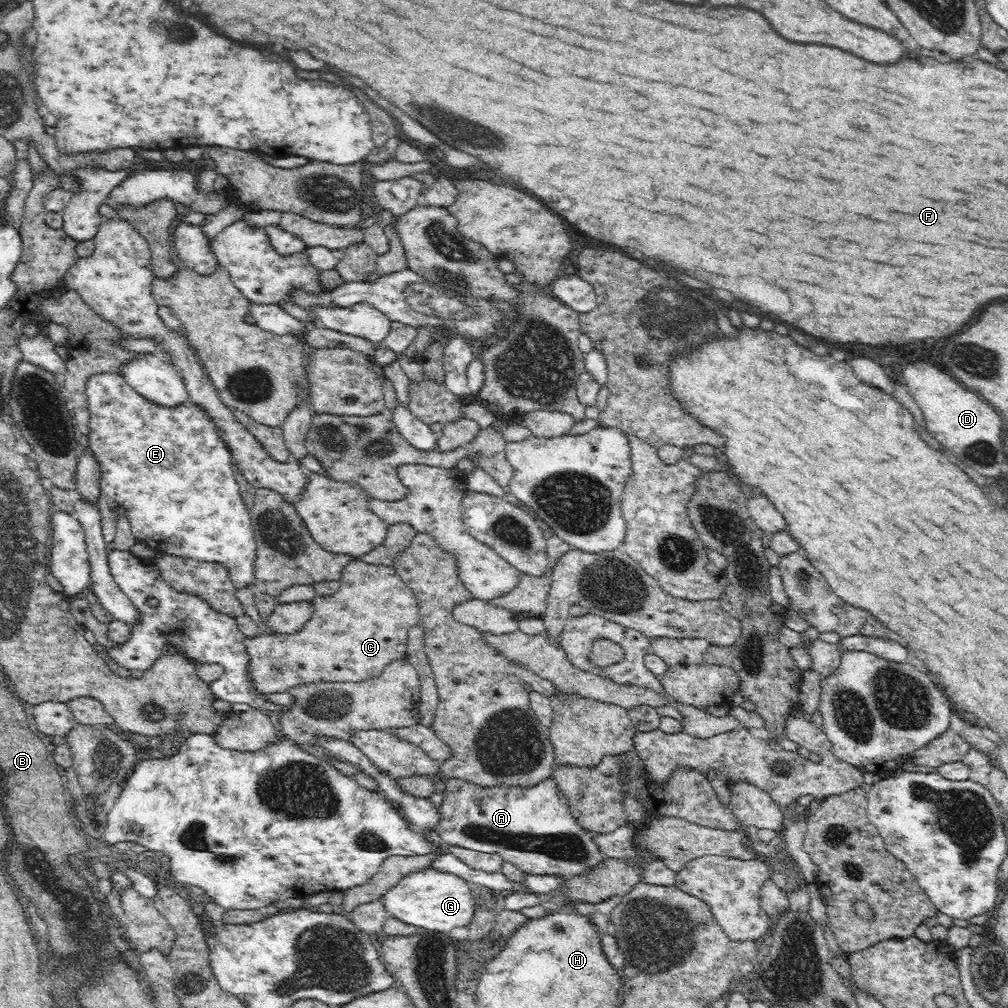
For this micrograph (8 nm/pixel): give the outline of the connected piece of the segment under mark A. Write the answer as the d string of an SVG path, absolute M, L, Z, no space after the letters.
M450 778L442 792L443 803L439 808L436 830L446 845L497 854L504 862L515 864L526 875L556 875L570 879L594 869L606 858L596 846L594 834L580 826L571 814L566 797L554 778L544 779L532 787L482 787L459 778Z

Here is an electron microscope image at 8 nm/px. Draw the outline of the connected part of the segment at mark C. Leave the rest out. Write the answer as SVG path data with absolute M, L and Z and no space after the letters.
M352 559L345 567L341 576L340 588L331 595L320 596L316 595L311 603L313 604L313 616L312 619L304 626L303 630L297 631L292 635L271 633L264 636L258 636L255 638L247 638L245 643L246 653L249 654L248 658L248 676L252 678L252 682L257 690L265 695L278 694L288 692L294 687L302 687L308 684L318 683L360 683L370 679L379 678L387 669L388 664L394 663L395 661L406 660L406 645L408 632L414 626L419 626L419 618L417 612L417 600L414 596L412 589L408 588L402 577L396 573L394 567L368 564L362 561L362 559Z

